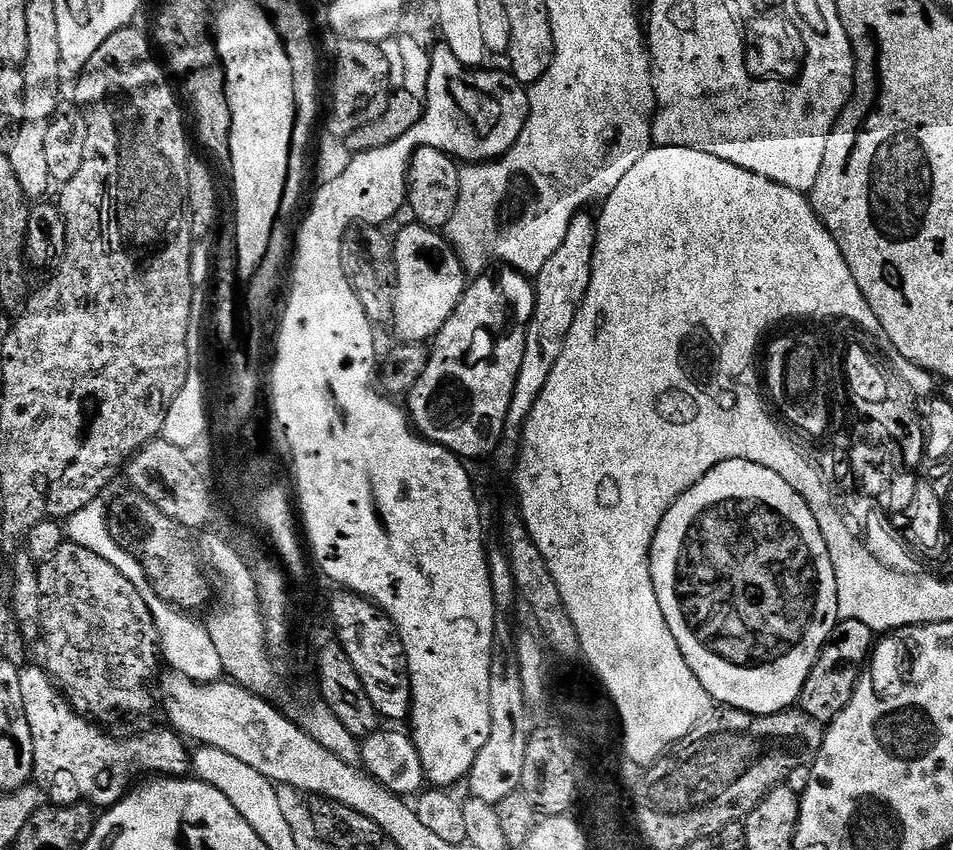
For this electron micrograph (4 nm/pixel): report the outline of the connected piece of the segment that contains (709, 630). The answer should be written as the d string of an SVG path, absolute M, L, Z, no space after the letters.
M733 458L715 464L690 490L686 490L672 505L662 518L658 530L652 539L650 558L650 574L654 582L654 594L658 594L658 606L662 606L662 614L666 618L666 626L670 626L670 634L674 634L674 642L678 642L678 650L686 658L690 670L702 682L704 689L712 696L717 705L728 704L729 709L738 712L753 712L755 716L782 712L799 701L800 691L822 650L822 646L830 638L834 626L840 620L838 614L838 582L834 578L834 562L830 562L830 550L826 550L826 538L822 538L822 530L818 530L818 518L810 510L810 506L774 470L761 464L755 464L747 458Z

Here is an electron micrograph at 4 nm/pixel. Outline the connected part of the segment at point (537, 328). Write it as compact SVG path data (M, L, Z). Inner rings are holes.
M584 210L577 212L566 230L566 238L562 238L558 250L550 254L546 266L542 266L540 273L534 277L536 305L532 322L528 326L528 345L524 351L525 365L540 364L544 356L555 357L564 345L564 339L574 322L576 311L580 309L580 303L584 301L584 295L590 284L596 245L596 220L588 217L586 213Z

